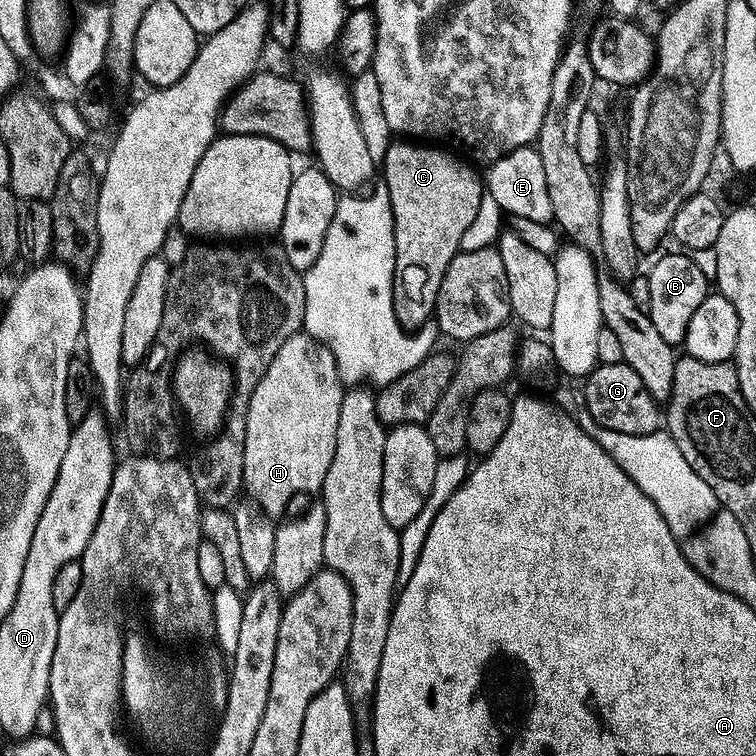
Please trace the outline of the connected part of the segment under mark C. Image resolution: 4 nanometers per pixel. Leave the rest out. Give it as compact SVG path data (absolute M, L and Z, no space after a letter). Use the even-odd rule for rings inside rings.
M394 142L390 146L384 163L382 165L382 180L388 184L390 192L390 202L392 203L392 218L394 220L394 231L396 233L396 266L394 269L394 276L396 280L391 281L392 289L394 290L394 306L396 307L396 317L398 322L404 328L405 332L411 334L429 327L430 321L436 315L436 303L440 297L442 290L442 282L446 278L446 270L450 270L450 262L454 262L454 258L459 256L462 249L465 247L464 239L468 236L468 231L476 224L476 219L480 216L480 207L483 206L484 200L486 204L486 184L480 176L475 172L477 169L471 163L465 162L459 155L451 156L448 152L443 152L443 147L428 146L432 148L423 148L423 143L420 142Z

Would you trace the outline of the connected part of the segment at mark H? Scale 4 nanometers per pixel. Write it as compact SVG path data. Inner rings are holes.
M307 334L290 338L274 358L266 378L254 390L248 407L244 445L244 492L247 499L255 504L269 518L284 518L289 515L288 507L296 496L305 492L308 496L319 497L324 491L326 474L334 466L334 450L338 446L338 418L342 418L342 402L346 395L346 385L334 354L327 344Z

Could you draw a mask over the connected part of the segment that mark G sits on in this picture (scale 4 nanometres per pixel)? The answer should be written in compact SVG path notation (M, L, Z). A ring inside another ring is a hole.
M600 364L587 377L582 396L594 422L611 432L631 436L652 436L662 428L662 404L646 390L646 382L638 378L629 364Z

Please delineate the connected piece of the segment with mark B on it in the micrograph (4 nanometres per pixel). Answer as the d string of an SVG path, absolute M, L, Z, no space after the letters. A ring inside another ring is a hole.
M680 255L684 256L664 256L653 266L652 273L648 276L648 304L646 300L647 311L651 315L654 326L658 329L658 334L662 334L662 338L666 338L666 342L673 346L683 345L690 330L690 322L694 322L694 314L698 314L698 306L702 306L702 302L706 302L706 298L710 295L709 273L707 276L707 274L692 261L695 259L693 259L691 255Z

